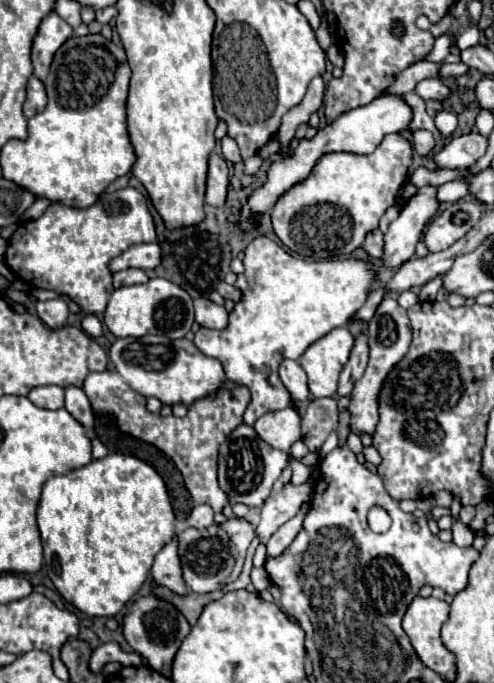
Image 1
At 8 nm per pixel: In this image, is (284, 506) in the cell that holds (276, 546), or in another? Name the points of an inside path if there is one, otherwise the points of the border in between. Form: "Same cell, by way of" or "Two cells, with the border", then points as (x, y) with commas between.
Two cells, with the border (266, 547), (268, 540), (278, 531), (278, 528), (288, 522), (290, 518), (294, 518), (300, 506), (304, 505), (304, 502), (309, 502)

